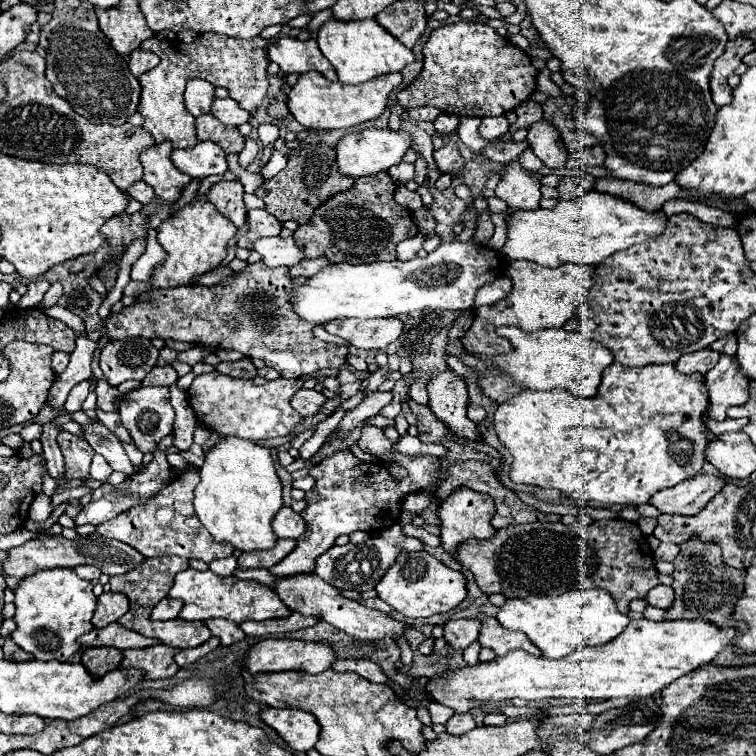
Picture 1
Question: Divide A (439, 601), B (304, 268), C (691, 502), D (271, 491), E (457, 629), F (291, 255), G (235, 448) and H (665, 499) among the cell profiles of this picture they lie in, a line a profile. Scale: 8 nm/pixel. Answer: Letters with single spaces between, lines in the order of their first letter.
A
B
C H
D G
E
F

